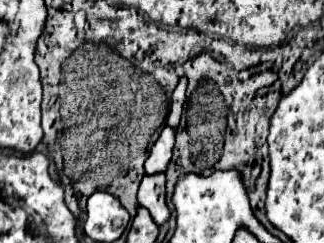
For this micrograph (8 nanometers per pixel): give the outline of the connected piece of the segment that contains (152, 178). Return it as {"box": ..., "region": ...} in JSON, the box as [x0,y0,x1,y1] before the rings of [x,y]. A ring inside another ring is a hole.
{"box":[137,172,169,224],"region":[[[163,172],[145,174],[139,184],[137,200],[143,208],[147,208],[151,212],[151,218],[157,224],[167,222],[169,208],[165,204],[165,174]]]}

